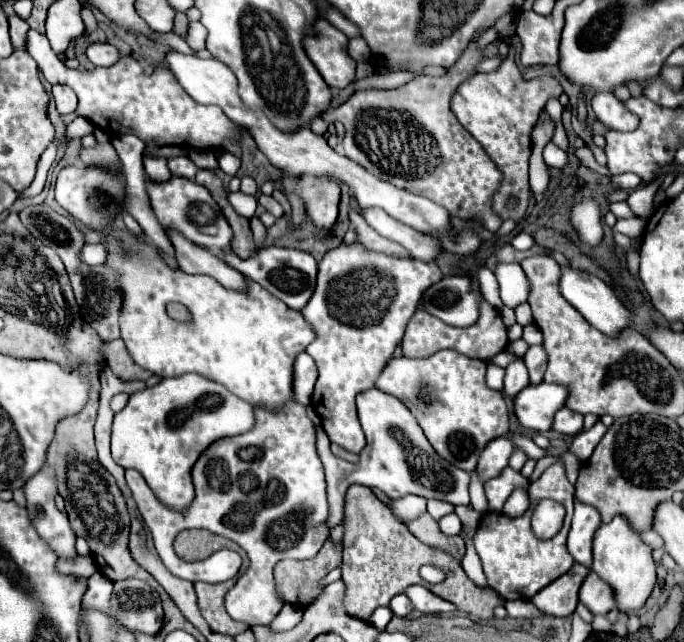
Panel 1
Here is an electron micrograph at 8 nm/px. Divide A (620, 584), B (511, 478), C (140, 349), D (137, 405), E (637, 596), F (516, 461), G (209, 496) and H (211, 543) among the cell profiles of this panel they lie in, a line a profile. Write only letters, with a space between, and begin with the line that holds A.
A E
B
C
D
F
G
H

